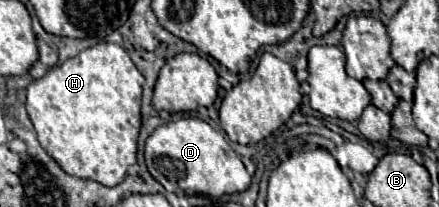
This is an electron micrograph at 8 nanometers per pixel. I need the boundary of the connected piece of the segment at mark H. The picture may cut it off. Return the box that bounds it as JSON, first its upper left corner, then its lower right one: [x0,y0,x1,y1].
[26,43,144,187]

